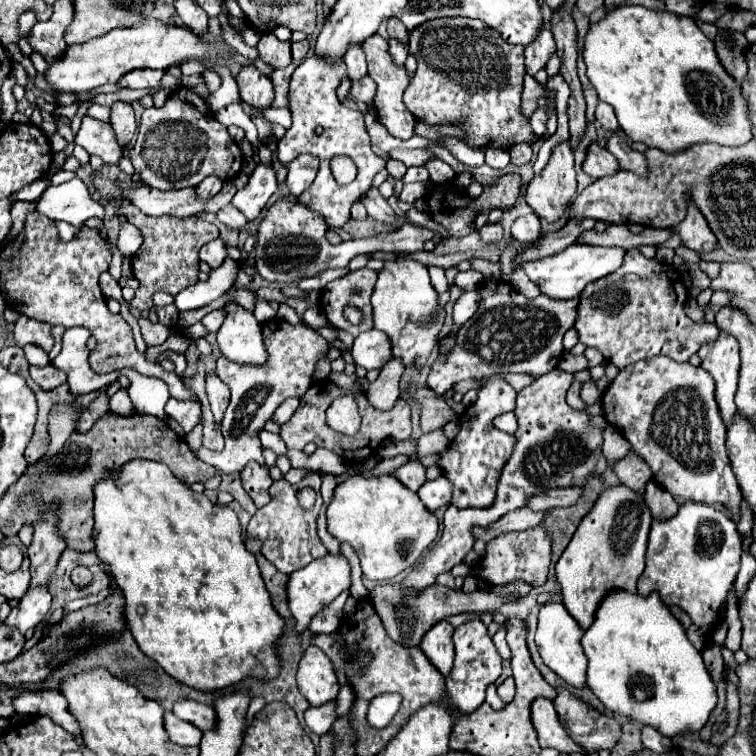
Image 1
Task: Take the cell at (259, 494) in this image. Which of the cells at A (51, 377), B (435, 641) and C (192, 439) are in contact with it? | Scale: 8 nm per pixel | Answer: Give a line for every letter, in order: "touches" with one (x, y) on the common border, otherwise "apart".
A: apart
B: apart
C: apart

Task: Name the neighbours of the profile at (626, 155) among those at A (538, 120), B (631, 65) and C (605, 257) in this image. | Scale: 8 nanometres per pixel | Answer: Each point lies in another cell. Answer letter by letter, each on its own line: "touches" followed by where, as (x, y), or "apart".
A: apart
B: touches (625, 137)
C: apart

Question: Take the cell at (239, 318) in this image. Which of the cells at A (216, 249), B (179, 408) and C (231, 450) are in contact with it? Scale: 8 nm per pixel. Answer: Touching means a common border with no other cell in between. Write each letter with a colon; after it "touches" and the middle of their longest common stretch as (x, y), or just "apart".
A: apart
B: apart
C: touches (250, 364)

